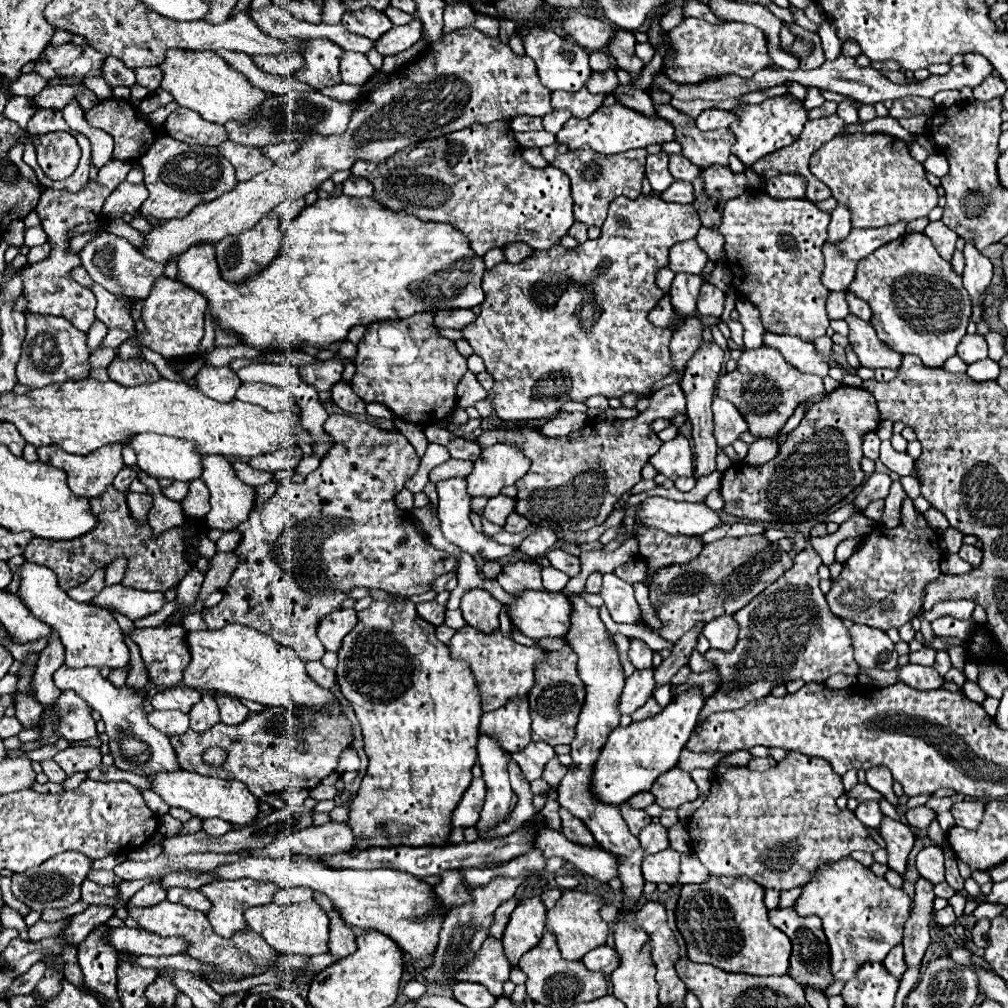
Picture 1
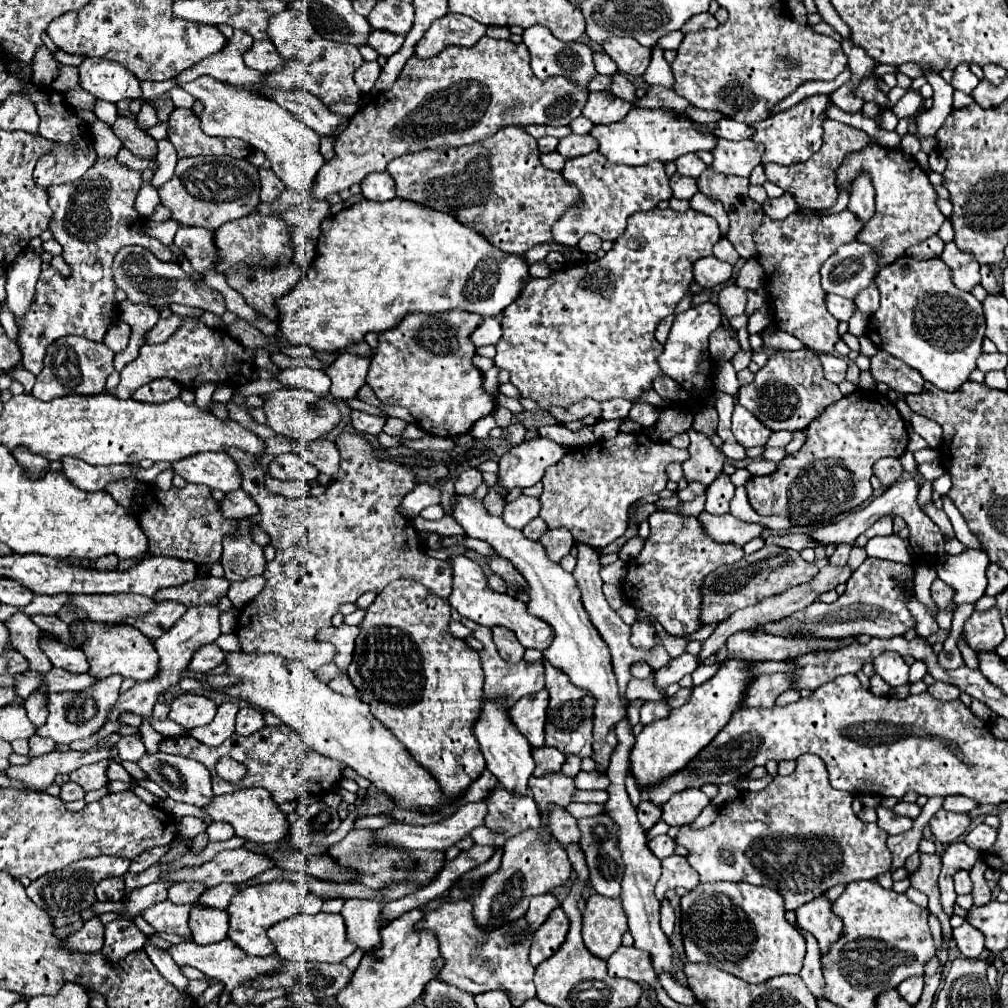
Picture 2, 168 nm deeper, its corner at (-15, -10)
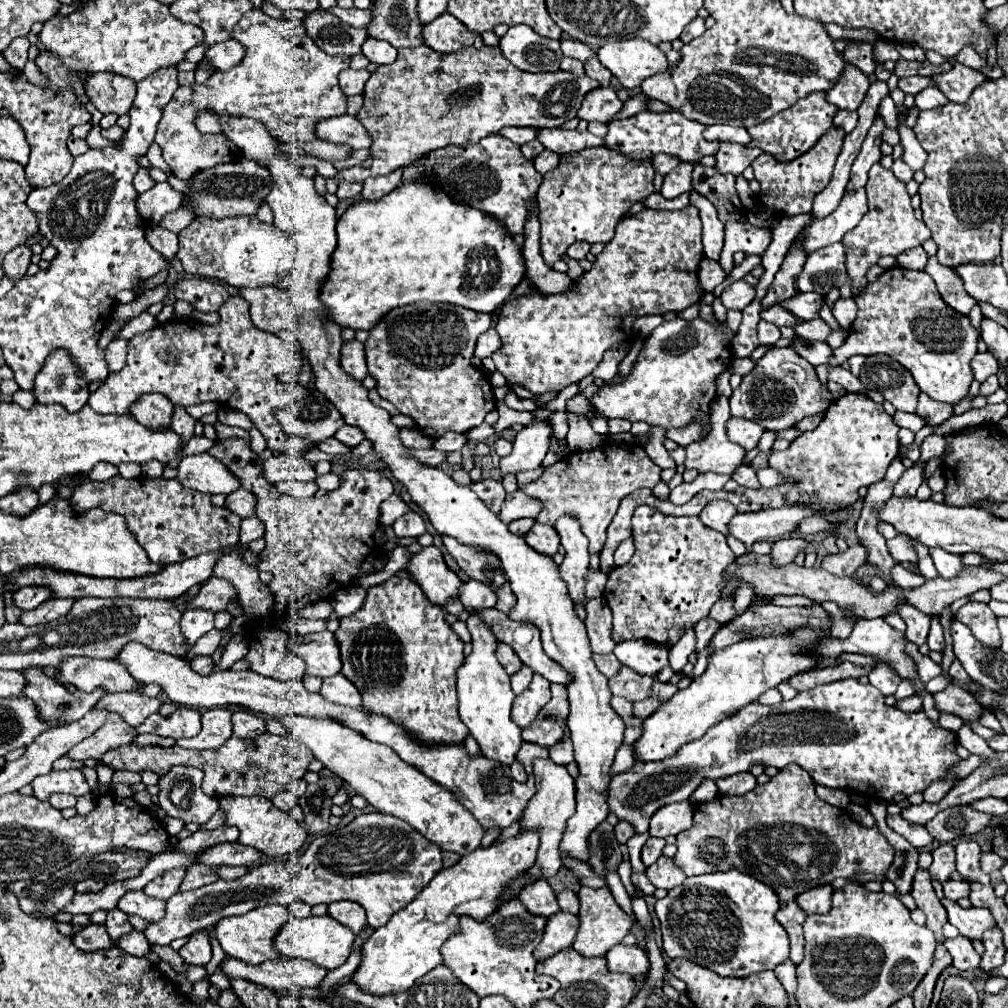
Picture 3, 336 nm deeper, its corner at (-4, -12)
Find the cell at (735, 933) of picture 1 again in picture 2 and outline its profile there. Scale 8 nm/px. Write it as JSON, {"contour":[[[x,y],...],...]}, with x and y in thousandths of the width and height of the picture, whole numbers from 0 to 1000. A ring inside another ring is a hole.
{"contour":[[[694,876],[675,892],[677,932],[681,951],[706,955],[742,975],[756,975],[778,965],[794,965],[800,934],[778,912],[778,892],[762,880],[744,876]]]}

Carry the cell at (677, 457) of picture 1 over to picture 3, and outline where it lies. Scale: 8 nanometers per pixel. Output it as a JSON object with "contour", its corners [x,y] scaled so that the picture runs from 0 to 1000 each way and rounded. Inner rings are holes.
{"contour":[[[717,392],[709,394],[704,411],[705,428],[695,438],[688,438],[680,443],[680,465],[725,471],[727,465],[737,459],[739,445],[731,443],[731,439],[725,439],[719,432],[719,420],[723,414],[723,396]]]}

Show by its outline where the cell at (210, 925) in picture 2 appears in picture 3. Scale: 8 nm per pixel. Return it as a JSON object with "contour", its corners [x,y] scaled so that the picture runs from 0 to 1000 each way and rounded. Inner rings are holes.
{"contour":[[[197,922],[186,930],[186,936],[178,941],[182,953],[191,957],[205,957],[209,953],[209,930],[207,922]]]}

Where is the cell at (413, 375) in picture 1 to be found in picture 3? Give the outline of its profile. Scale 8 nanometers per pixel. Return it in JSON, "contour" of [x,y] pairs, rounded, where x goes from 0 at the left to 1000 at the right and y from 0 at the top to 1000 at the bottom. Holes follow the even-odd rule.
{"contour":[[[418,299],[386,309],[362,338],[364,366],[374,378],[374,390],[388,398],[396,410],[408,414],[416,428],[428,436],[443,428],[463,430],[477,422],[493,398],[485,376],[467,362],[467,354],[473,334],[485,324],[485,311],[461,309],[441,301]]]}

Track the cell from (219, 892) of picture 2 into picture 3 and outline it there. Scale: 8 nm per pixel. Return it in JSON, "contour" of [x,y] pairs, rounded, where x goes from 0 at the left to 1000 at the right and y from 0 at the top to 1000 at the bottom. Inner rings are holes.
{"contour":[[[364,807],[352,811],[338,822],[316,828],[307,836],[301,848],[285,856],[263,856],[245,864],[239,872],[219,872],[188,886],[174,886],[166,894],[164,912],[160,916],[150,916],[142,926],[148,936],[168,938],[176,930],[211,920],[221,910],[241,908],[263,896],[285,900],[291,894],[314,898],[338,892],[356,896],[364,904],[364,916],[374,922],[408,896],[438,862],[438,842],[406,816],[380,807]]]}

